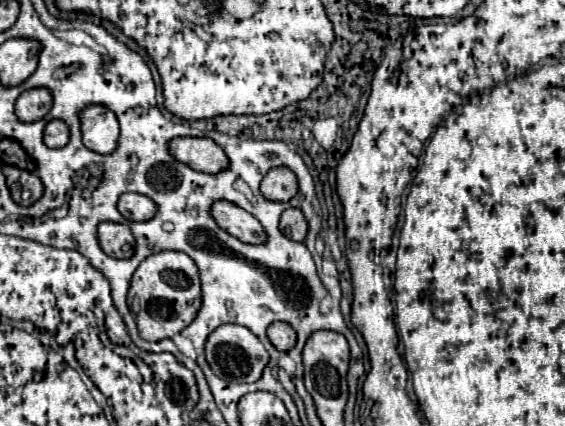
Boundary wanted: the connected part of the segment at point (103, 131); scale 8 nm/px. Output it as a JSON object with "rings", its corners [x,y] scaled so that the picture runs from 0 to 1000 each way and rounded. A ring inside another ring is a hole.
{"rings":[[[156,249],[156,258],[142,268],[142,282],[145,282],[145,329],[152,347],[184,366],[205,352],[212,300],[205,272],[191,254]]]}

